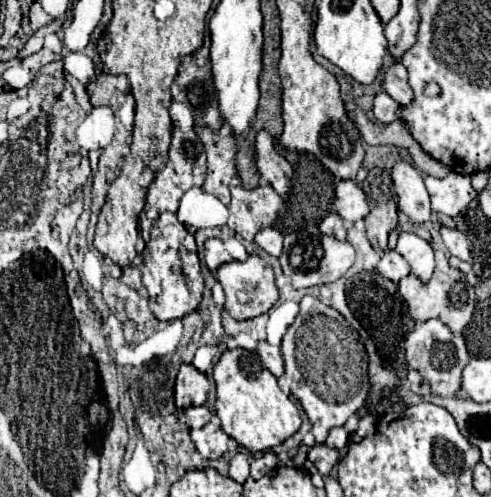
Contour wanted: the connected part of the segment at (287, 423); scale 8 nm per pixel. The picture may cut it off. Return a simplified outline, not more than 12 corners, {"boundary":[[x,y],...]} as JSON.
{"boundary":[[258,352],[214,366],[216,416],[252,452],[298,432],[298,408]]}

